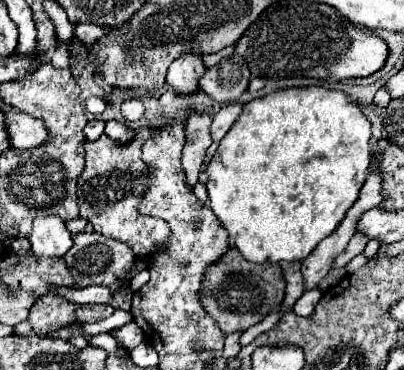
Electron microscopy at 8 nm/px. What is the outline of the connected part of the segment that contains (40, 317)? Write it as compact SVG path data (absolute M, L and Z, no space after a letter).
M45 294L37 298L29 310L29 322L33 326L33 332L39 336L45 336L57 328L77 322L75 308L77 308L75 304L55 294Z

